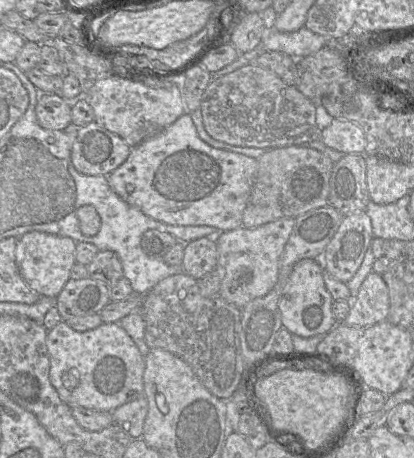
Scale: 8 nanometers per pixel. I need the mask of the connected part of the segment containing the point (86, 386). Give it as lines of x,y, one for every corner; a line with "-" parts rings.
60,321
47,333
50,381
70,407
112,412
143,394
145,357
119,323
102,323
95,329
78,332

